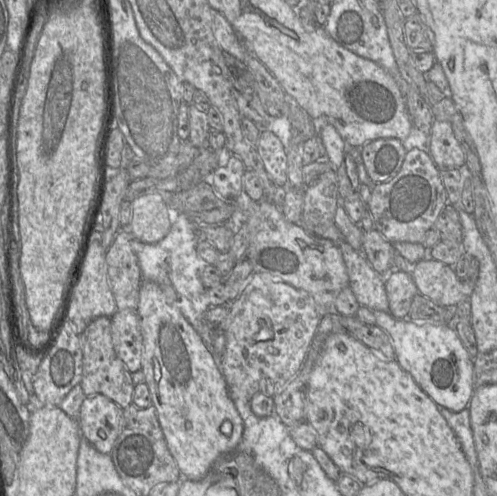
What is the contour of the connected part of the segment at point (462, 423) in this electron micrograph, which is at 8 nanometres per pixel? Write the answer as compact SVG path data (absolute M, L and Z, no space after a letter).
M440 405L435 406L458 438L474 474L474 470L479 470L480 467L470 424L469 408L467 407L459 412L454 412Z

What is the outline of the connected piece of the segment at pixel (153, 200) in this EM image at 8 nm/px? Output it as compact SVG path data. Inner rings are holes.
M155 192L155 193L138 196L132 201L132 215L131 215L130 223L127 227L122 227L122 228L128 228L132 237L136 238L141 242L156 243L167 235L167 233L171 228L171 225L172 224L169 218L169 207L165 202L165 195Z

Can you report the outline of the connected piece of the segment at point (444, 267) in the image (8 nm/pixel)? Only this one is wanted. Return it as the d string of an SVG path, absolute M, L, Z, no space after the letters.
M432 258L412 265L411 276L419 293L441 306L469 298L475 286L474 281L461 281L451 266Z

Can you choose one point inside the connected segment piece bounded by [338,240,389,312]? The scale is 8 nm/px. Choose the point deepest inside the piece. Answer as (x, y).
(367, 285)

